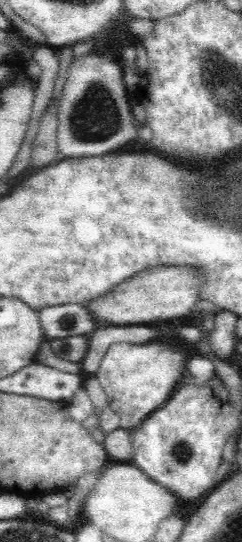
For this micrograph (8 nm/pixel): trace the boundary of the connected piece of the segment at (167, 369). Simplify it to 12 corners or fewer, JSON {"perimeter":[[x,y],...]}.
{"perimeter":[[112,343],[95,376],[120,428],[166,405],[186,372],[174,345]]}

